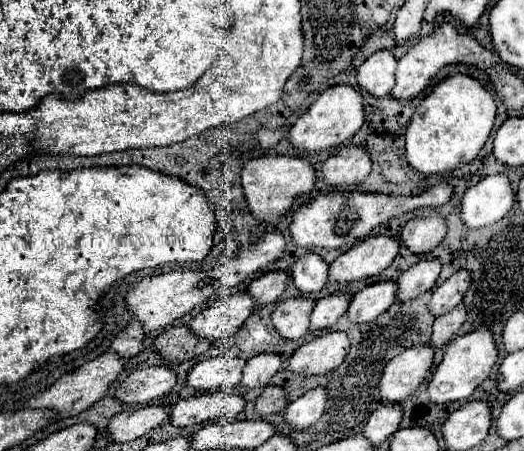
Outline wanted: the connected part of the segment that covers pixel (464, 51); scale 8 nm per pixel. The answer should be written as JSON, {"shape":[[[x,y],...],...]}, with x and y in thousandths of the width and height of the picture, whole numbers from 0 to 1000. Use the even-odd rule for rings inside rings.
{"shape":[[[847,47],[832,69],[824,69],[817,82],[805,82],[798,95],[782,100],[779,118],[760,135],[760,153],[756,153],[756,188],[748,197],[748,215],[763,220],[763,224],[786,224],[786,215],[802,211],[821,180],[832,171],[836,157],[844,157],[844,149],[863,144],[863,140],[882,140],[893,149],[912,149],[912,153],[935,153],[935,144],[958,144],[958,135],[950,131],[950,122],[943,122],[939,113],[924,109],[901,78],[889,73],[874,73],[866,51]]]}

